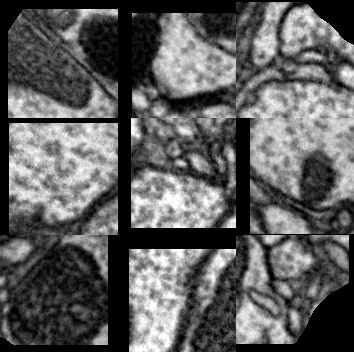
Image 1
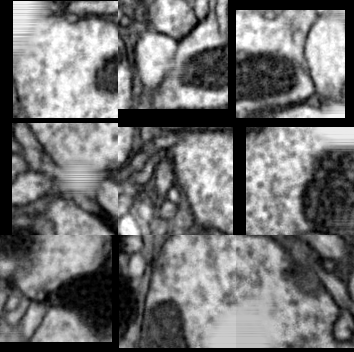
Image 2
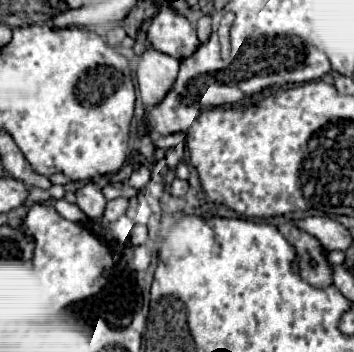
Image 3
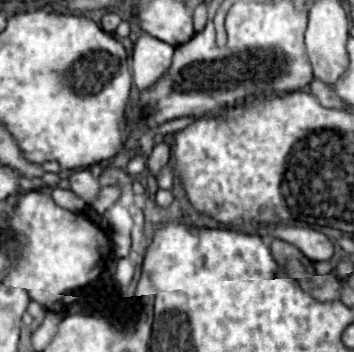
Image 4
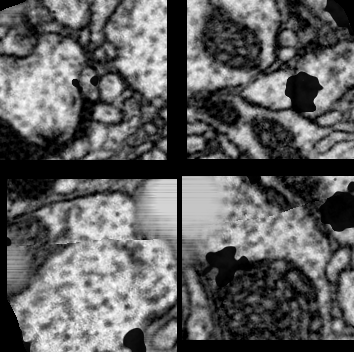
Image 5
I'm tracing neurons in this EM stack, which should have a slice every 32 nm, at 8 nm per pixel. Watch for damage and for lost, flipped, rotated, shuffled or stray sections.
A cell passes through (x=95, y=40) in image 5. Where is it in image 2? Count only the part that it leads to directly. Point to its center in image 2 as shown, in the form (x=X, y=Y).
(x=36, y=155)

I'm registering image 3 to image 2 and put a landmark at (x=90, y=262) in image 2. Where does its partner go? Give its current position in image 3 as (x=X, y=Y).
(x=90, y=285)

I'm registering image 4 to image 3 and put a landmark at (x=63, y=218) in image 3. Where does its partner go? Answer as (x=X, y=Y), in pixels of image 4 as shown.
(x=59, y=206)

